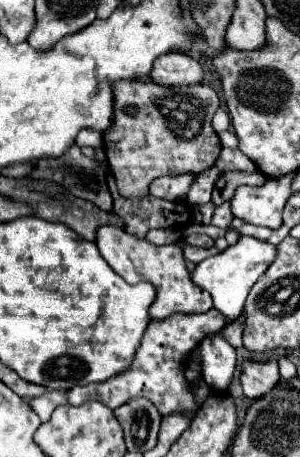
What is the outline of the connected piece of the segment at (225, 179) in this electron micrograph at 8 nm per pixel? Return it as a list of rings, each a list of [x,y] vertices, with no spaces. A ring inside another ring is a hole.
[[[225,171],[221,175],[221,179],[217,181],[212,192],[211,202],[215,206],[219,206],[223,201],[231,199],[235,189],[239,185],[255,185],[261,187],[265,183],[265,177],[261,177],[261,173],[245,173],[245,171]],[[223,199],[223,201],[221,201]]]

